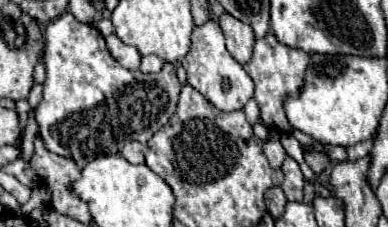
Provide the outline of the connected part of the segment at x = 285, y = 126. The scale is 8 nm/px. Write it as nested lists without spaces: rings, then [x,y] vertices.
[[[267,33],[263,39],[255,41],[253,57],[245,63],[245,71],[255,83],[255,101],[261,111],[261,121],[271,131],[275,129],[279,135],[291,135],[293,127],[285,115],[285,99],[301,95],[301,83],[305,83],[305,69],[309,65],[309,55],[299,49],[291,49],[281,45],[273,33]]]

